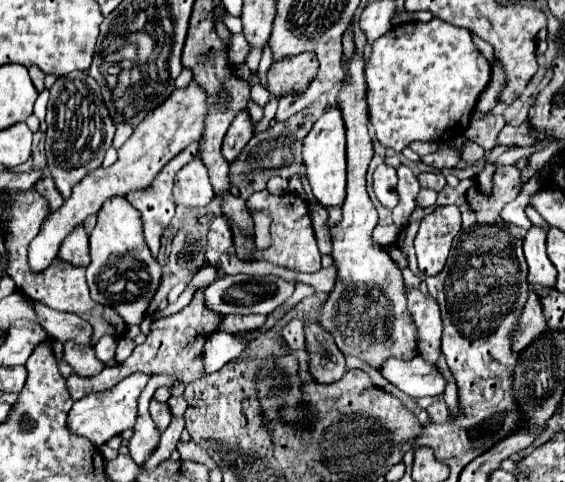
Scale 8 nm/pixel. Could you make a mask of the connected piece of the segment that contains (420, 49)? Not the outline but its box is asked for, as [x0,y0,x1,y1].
[366,18,492,152]

